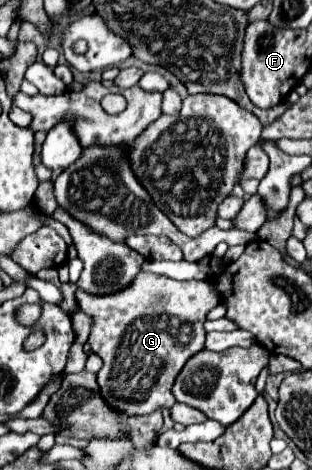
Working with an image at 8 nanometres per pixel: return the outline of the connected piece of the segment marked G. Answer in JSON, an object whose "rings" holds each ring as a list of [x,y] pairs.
{"rings":[[[139,273],[131,285],[117,293],[91,295],[77,289],[75,299],[81,311],[95,317],[87,343],[91,351],[103,359],[103,369],[97,373],[97,381],[103,397],[107,397],[107,403],[131,415],[153,413],[157,407],[169,409],[175,403],[171,389],[177,375],[181,373],[183,365],[203,349],[205,315],[219,303],[219,295],[211,289],[211,281],[175,281],[157,273]]]}

